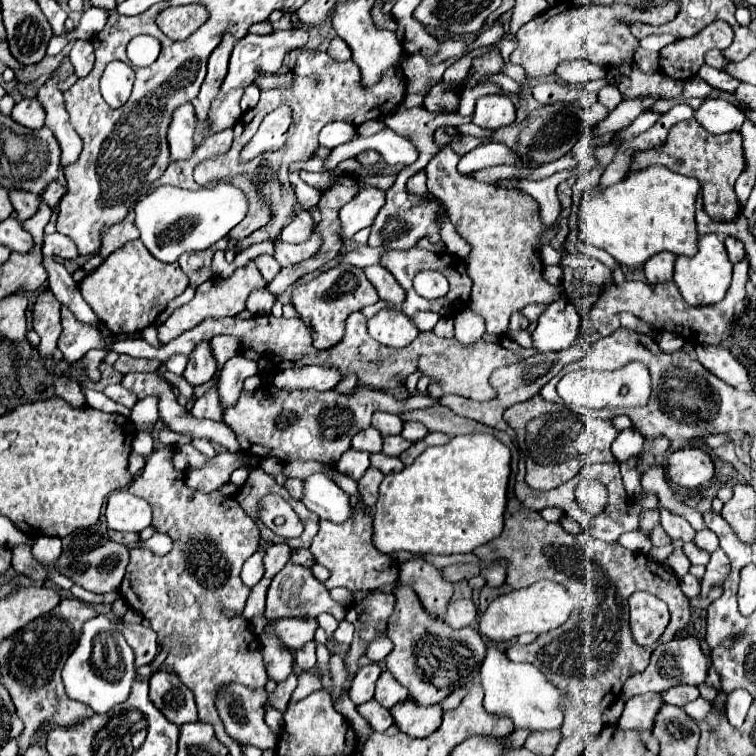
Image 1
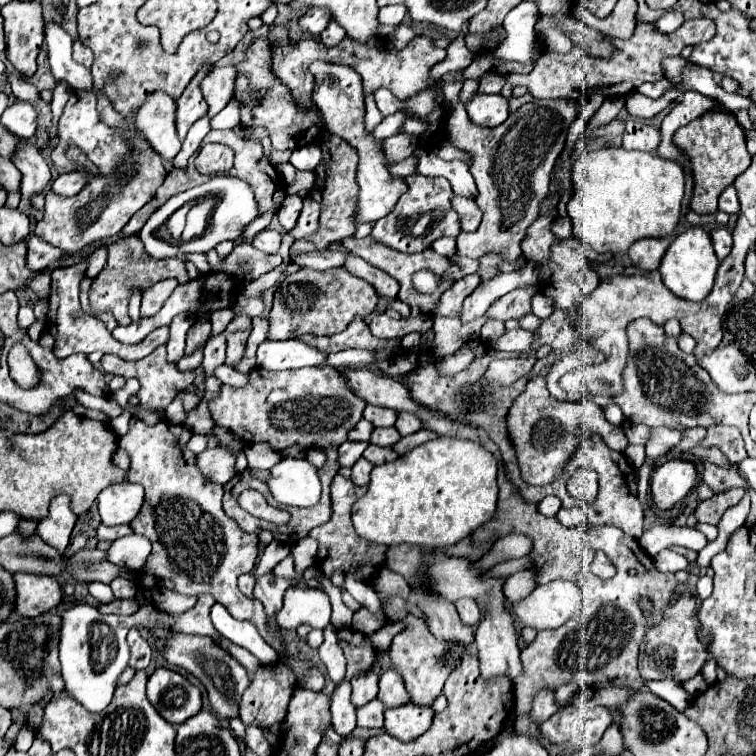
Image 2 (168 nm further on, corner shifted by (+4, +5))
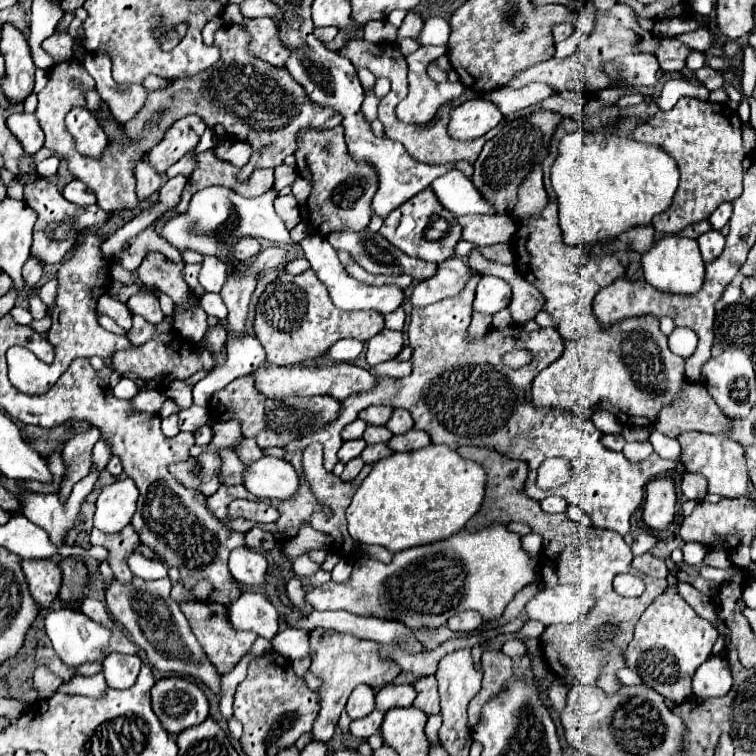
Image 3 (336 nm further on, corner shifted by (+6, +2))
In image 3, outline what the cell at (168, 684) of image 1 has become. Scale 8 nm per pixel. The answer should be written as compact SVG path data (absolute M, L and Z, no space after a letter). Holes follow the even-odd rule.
M162 678L152 688L152 710L158 714L164 730L168 730L170 734L180 734L182 730L204 722L208 718L210 704L202 688L198 688L194 682L186 678Z

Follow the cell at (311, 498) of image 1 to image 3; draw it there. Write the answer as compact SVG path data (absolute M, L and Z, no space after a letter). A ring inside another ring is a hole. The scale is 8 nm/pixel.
M262 456L244 470L244 486L258 498L280 498L286 500L298 490L298 476L294 468L272 456Z

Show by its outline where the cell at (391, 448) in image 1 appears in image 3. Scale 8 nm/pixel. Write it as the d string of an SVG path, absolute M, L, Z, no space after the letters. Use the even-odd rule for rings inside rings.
M368 426L364 430L364 436L362 436L368 444L386 444L390 438L392 438L392 432L386 428L386 426Z

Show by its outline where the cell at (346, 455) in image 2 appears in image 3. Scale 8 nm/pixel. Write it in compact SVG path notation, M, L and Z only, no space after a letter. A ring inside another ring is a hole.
M360 438L360 440L348 440L348 442L344 442L342 444L342 448L338 450L338 458L340 458L340 462L350 462L352 458L356 458L356 456L360 456L360 452L364 450L364 446L366 446L366 442Z

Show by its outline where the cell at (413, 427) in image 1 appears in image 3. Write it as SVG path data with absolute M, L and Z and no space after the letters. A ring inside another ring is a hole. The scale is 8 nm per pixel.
M394 410L392 412L392 418L386 422L386 428L392 432L392 434L406 434L408 430L412 430L414 426L414 420L410 416L408 410Z

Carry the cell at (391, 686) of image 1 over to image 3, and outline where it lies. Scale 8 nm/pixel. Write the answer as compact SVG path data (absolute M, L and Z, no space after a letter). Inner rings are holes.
M388 684L376 696L376 708L386 712L396 706L412 706L416 690L410 684Z

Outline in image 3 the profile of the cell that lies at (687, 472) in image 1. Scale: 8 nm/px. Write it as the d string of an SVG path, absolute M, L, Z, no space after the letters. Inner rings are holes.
M656 478L646 486L642 520L652 530L664 530L674 520L676 486L670 478Z

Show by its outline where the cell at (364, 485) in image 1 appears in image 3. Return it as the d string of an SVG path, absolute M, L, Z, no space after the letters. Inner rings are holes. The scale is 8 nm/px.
M358 456L358 458L354 458L354 460L350 460L348 464L346 464L346 468L344 468L344 472L342 472L342 480L344 482L352 482L356 476L358 476L358 472L362 470L362 466L364 466L364 460Z

